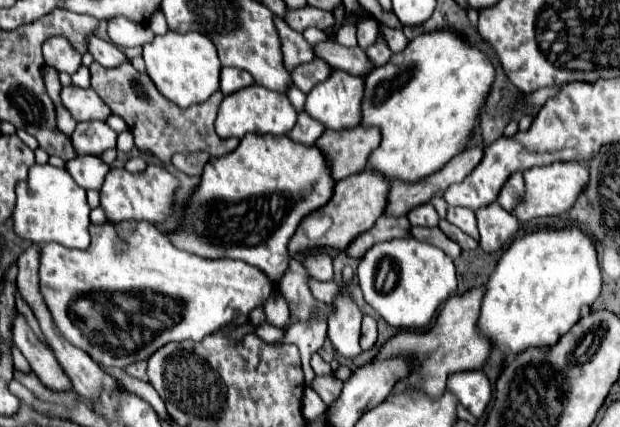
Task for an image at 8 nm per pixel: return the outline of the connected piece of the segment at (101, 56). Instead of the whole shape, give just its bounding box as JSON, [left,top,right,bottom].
[88,35,126,67]

